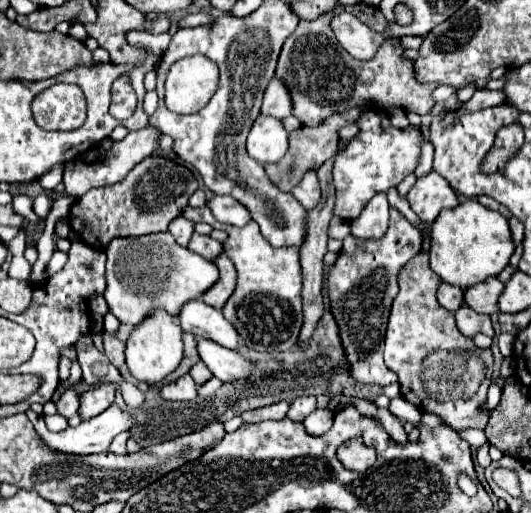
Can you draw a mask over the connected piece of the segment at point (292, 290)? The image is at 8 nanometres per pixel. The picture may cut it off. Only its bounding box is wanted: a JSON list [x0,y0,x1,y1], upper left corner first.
[182,206,302,352]

